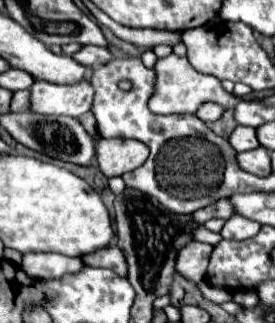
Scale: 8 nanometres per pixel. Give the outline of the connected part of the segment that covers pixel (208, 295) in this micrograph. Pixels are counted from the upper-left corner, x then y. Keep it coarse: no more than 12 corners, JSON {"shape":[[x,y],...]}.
{"shape":[[205,280],[197,286],[204,298],[216,304],[232,300],[229,290],[214,288]]}

